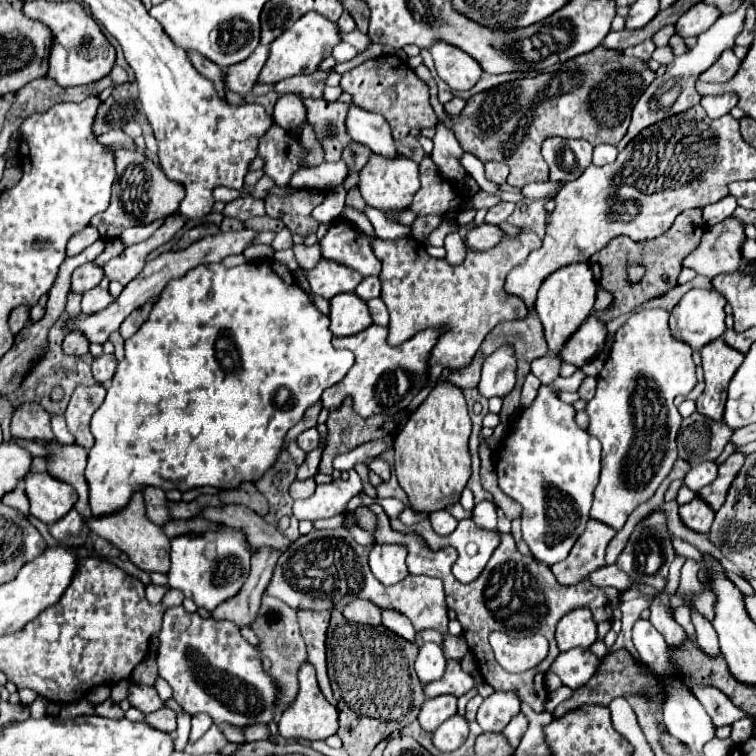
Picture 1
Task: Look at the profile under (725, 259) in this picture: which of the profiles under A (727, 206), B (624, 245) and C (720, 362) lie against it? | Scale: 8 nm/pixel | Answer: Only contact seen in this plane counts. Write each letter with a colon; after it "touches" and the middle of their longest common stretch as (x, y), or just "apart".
A: touches (718, 222)
B: touches (693, 250)
C: apart

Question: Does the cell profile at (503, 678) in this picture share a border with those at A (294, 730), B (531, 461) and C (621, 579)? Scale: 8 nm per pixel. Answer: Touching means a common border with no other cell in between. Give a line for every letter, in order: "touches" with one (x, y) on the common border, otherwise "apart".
A: apart
B: touches (541, 561)
C: touches (602, 586)

